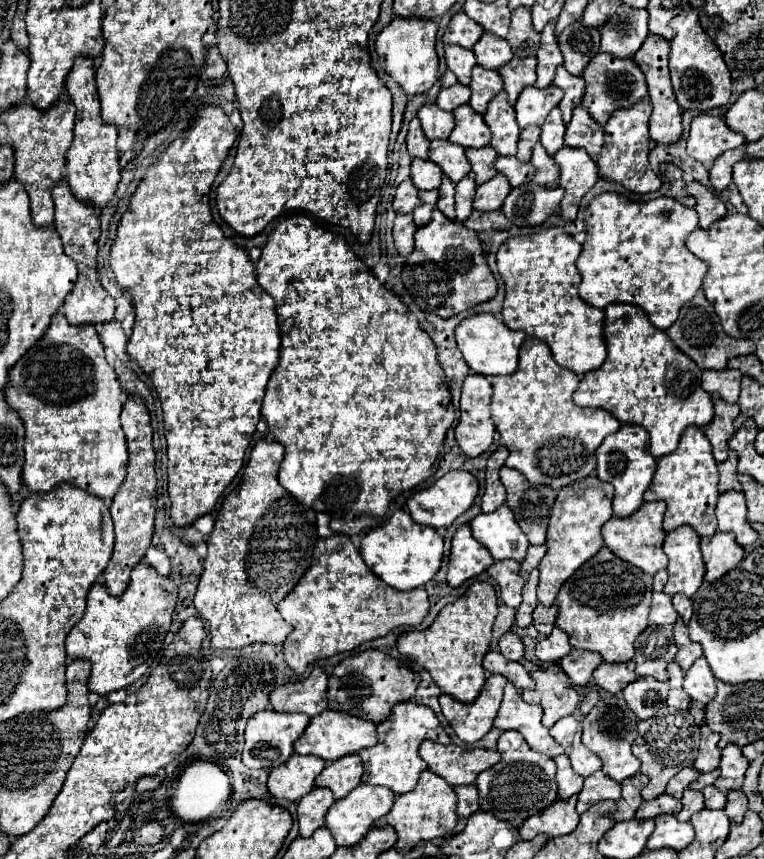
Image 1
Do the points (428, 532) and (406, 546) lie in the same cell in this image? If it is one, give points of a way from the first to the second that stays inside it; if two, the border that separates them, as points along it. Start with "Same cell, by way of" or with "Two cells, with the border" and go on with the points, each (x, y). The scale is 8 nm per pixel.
Same cell, by way of (428, 534)

